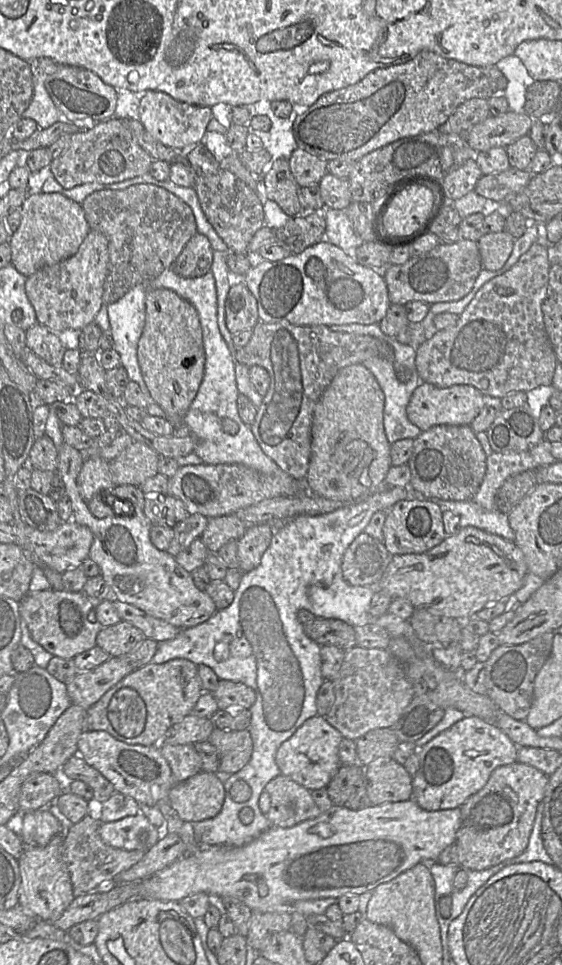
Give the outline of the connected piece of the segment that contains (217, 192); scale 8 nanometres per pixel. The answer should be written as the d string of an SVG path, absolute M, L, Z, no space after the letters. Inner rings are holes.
M228 170L201 176L195 173L194 186L201 208L231 252L247 254L254 234L264 226L263 204L257 193Z

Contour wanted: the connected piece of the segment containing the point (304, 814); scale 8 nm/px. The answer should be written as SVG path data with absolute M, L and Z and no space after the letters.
M283 775L268 782L264 791L271 798L266 817L272 826L293 827L323 813L316 805L311 791Z

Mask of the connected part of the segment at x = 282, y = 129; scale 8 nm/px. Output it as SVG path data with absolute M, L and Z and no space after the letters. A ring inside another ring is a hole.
M270 113L270 115L267 114L267 116L269 117L272 123L269 131L267 132L250 131L250 132L254 132L257 136L260 137L263 143L263 147L266 149L266 151L269 152L273 160L276 160L276 159L289 160L292 153L296 149L298 149L297 143L293 135L294 117L289 116L288 118L279 118L274 116L272 113Z

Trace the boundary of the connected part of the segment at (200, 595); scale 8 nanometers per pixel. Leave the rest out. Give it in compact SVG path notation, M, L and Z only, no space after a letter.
M67 443L57 449L56 474L62 479L66 494L71 500L72 520L92 531L93 543L88 558L98 565L100 575L111 589L111 597L182 629L197 626L216 613L214 601L196 587L191 573L180 566L174 556L153 545L150 539L152 524L145 516L144 508L138 508L132 516L104 519L93 516L77 486L77 478L86 459L85 454Z

